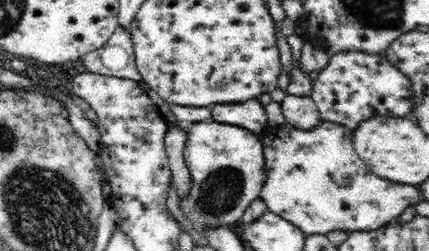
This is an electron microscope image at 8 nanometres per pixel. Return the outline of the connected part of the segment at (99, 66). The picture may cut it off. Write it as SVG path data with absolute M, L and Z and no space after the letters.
M118 25L111 38L100 48L81 57L85 68L91 73L142 81L134 57L129 32Z

